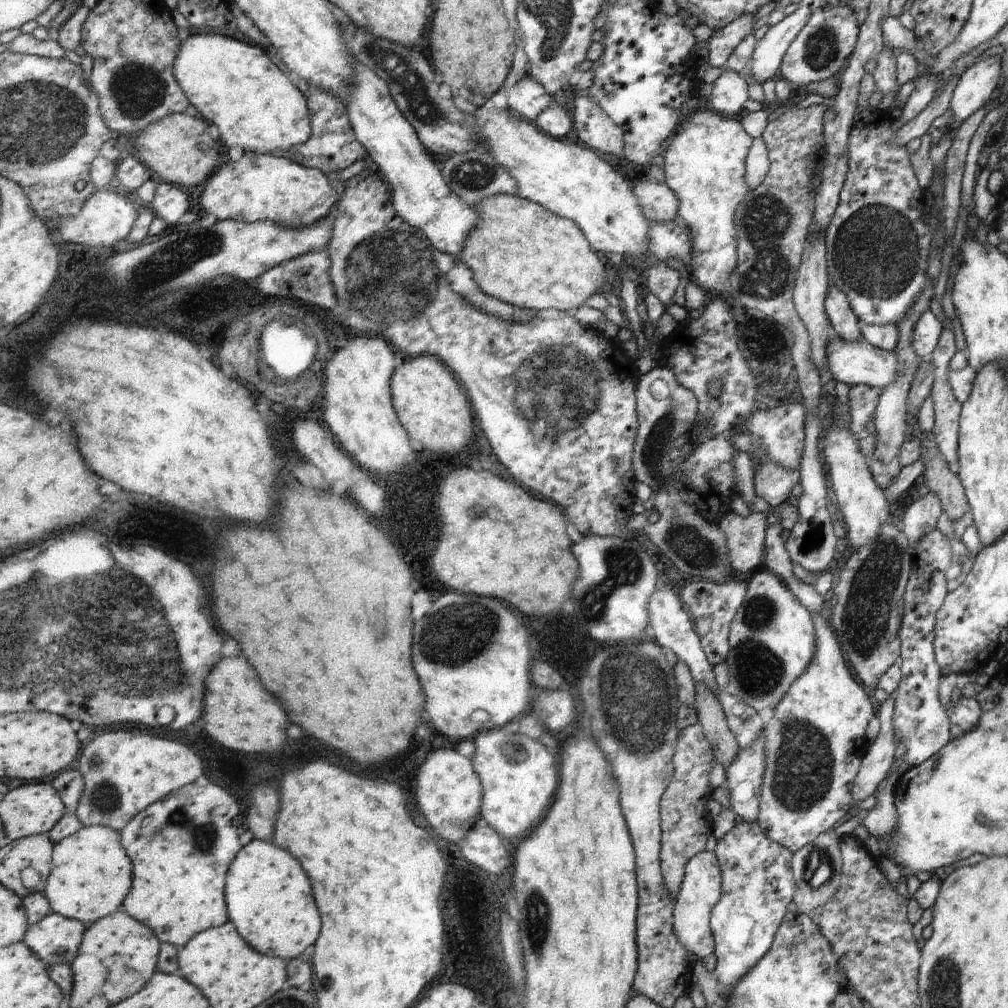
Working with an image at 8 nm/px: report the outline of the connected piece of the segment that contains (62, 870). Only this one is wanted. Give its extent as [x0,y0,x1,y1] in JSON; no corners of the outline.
[44,826,135,926]

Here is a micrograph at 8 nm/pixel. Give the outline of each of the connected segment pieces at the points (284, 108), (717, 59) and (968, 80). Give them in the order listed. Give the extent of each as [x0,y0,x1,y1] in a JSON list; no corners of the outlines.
[[176,34,314,154],[708,14,756,68],[948,55,1002,126]]

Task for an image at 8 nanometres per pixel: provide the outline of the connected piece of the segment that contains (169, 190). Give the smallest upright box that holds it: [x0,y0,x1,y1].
[150,180,192,228]

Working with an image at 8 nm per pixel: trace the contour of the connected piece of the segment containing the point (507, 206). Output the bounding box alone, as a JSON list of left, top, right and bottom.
[463,194,606,314]

